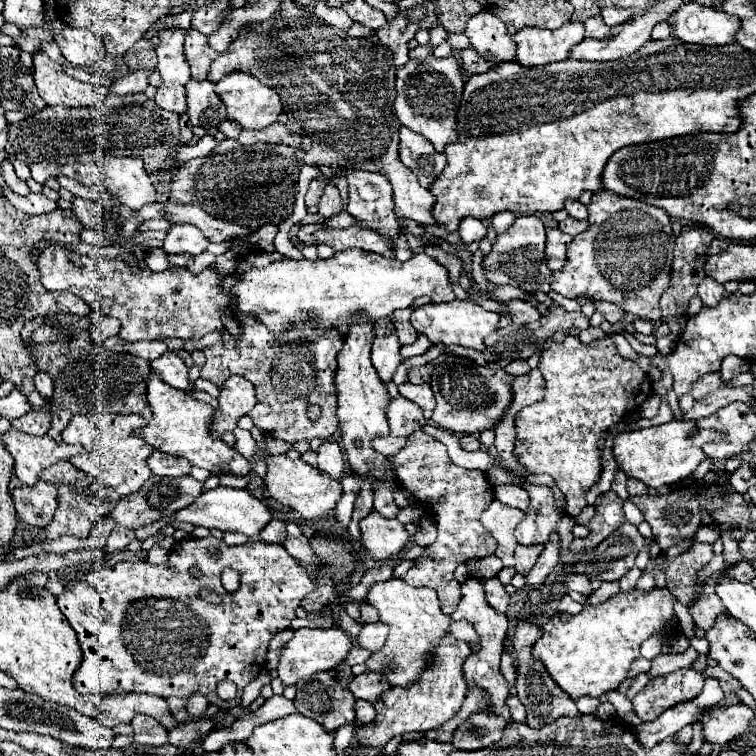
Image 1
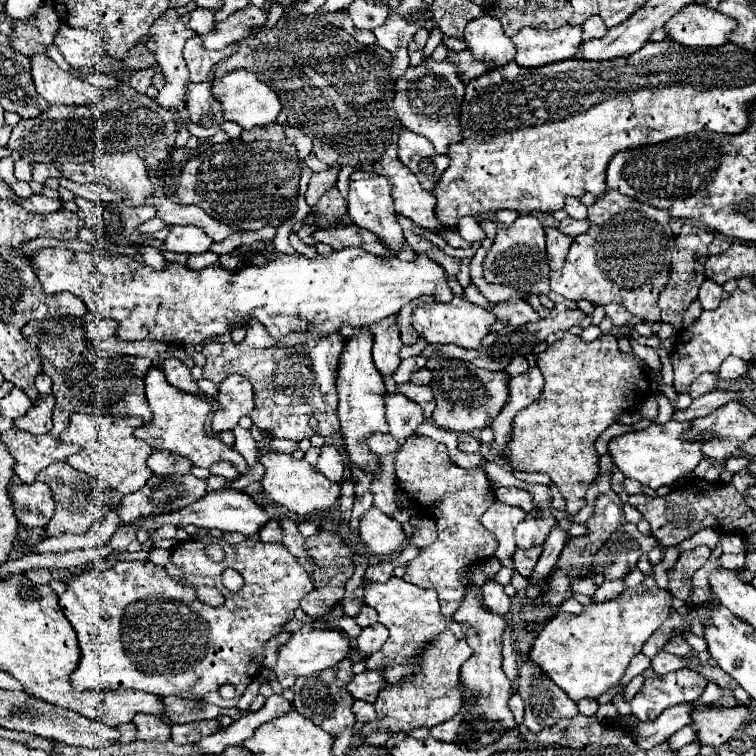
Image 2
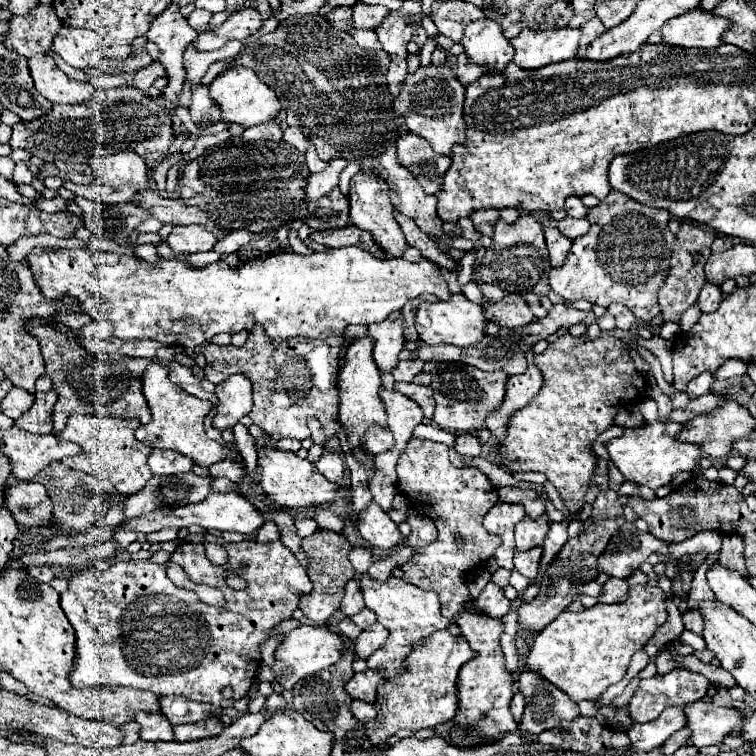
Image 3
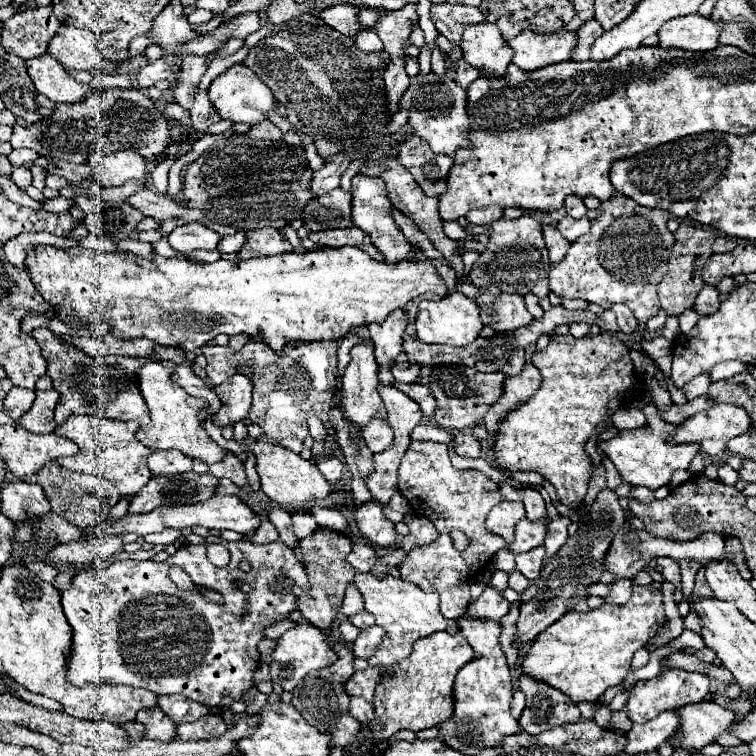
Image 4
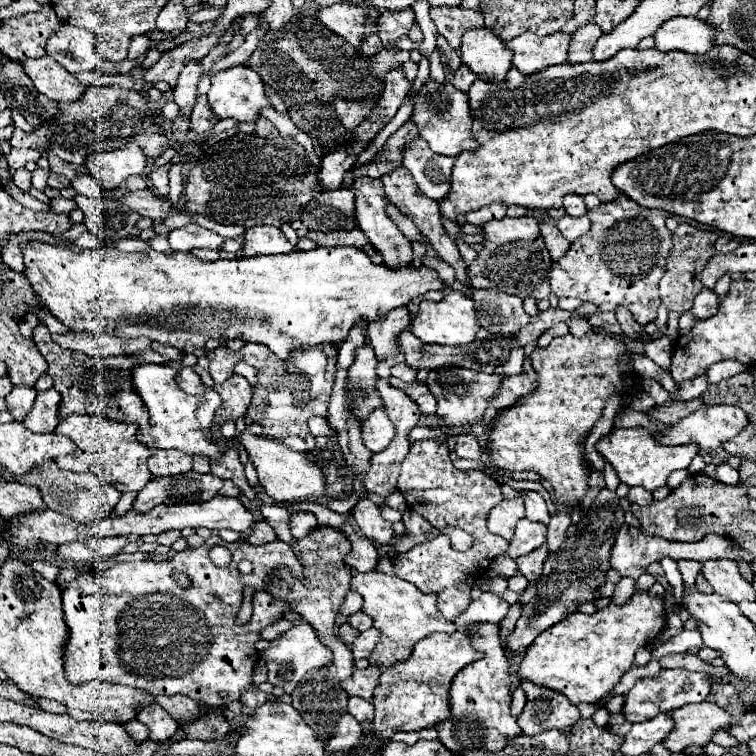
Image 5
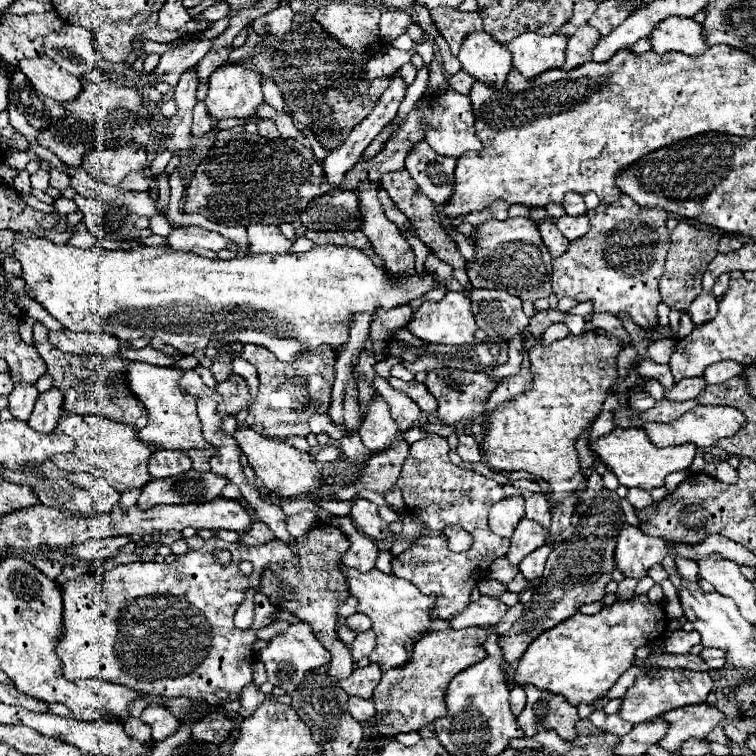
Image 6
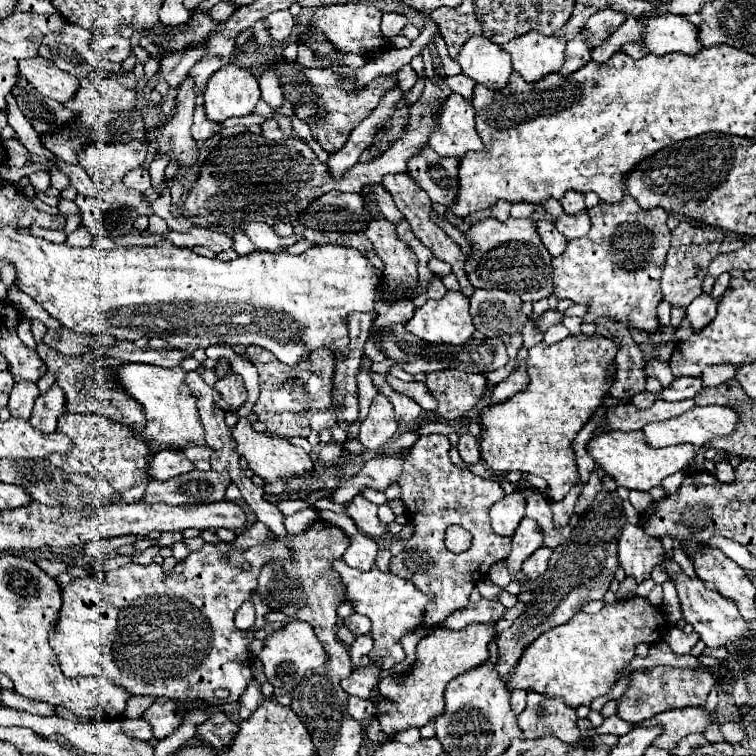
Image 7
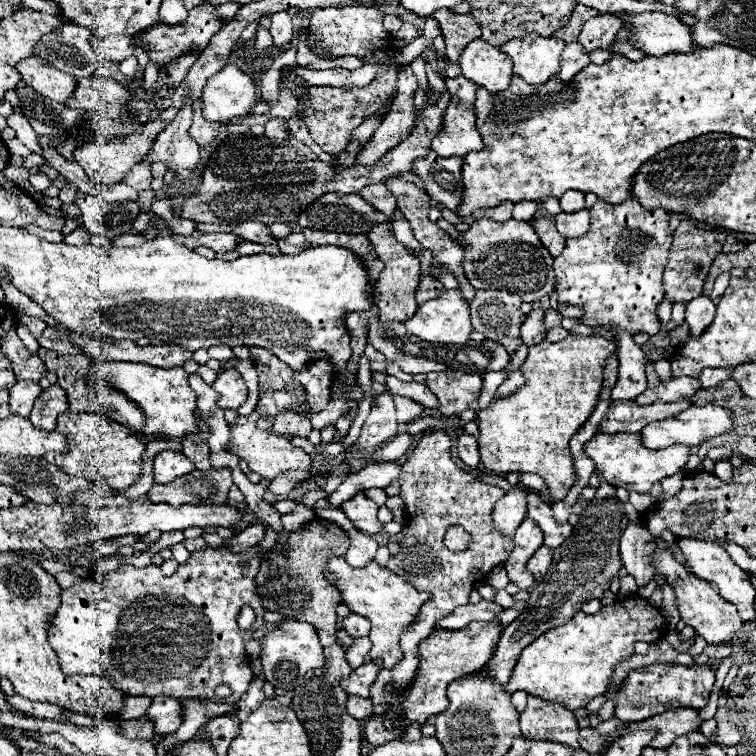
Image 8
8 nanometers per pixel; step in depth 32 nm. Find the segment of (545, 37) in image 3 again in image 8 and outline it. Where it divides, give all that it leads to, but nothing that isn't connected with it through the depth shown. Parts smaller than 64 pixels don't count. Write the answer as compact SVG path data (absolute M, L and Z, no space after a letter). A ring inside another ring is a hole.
M538 34L514 38L506 42L506 46L500 46L500 50L512 58L514 74L524 78L528 84L544 84L550 76L558 74L562 48L562 40Z

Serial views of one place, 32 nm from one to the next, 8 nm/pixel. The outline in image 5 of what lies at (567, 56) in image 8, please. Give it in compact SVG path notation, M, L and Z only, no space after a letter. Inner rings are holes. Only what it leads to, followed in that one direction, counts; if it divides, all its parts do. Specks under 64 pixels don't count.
M588 22L586 26L578 28L572 34L572 42L570 42L570 52L568 52L568 64L582 64L592 60L592 48L598 40L598 36L602 36L600 28L592 22Z

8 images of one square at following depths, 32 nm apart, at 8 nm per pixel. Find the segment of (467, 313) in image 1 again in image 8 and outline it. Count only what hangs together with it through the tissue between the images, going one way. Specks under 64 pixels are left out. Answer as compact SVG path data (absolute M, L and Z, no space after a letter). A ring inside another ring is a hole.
M444 290L438 298L424 302L418 306L416 314L404 322L406 330L414 336L420 336L426 342L440 342L440 344L466 344L470 332L474 330L470 324L470 312L462 294L458 290Z

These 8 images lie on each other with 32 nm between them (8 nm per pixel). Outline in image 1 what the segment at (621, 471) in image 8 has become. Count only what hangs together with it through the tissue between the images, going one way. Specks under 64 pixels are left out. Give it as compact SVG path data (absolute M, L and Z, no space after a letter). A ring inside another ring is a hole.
M670 420L668 424L618 434L614 438L612 452L614 452L614 460L618 462L620 470L628 478L636 478L644 482L648 488L660 488L660 486L674 484L674 482L688 478L698 468L698 464L706 458L706 454L702 452L702 444L714 442L720 438L722 434L714 430L694 432L692 420Z

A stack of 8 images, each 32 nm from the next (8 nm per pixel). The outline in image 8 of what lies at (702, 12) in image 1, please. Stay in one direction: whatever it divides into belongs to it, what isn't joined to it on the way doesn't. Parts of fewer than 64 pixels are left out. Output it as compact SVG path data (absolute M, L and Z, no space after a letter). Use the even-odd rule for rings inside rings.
M616 12L616 16L622 16L622 24L626 24L626 20L630 20L630 24L638 24L638 36L634 36L634 40L628 42L650 56L664 56L668 52L692 52L696 48L692 44L692 28L682 24L678 16L666 16L660 12L642 12L642 14Z

